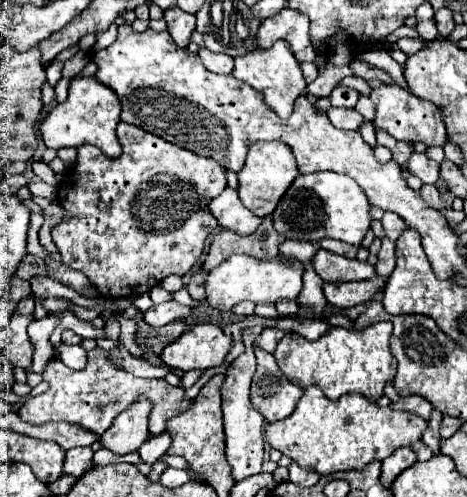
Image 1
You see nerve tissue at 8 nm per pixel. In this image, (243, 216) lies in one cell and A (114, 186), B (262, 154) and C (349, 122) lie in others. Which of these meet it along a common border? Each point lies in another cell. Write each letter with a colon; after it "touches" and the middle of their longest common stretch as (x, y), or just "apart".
A: touches (211, 211)
B: touches (245, 205)
C: apart

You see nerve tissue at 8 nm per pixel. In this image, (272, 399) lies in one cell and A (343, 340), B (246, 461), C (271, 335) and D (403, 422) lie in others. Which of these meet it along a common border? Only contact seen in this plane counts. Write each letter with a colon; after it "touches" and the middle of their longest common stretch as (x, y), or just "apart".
A: touches (285, 375)
B: touches (252, 402)
C: touches (262, 349)
D: touches (291, 412)

